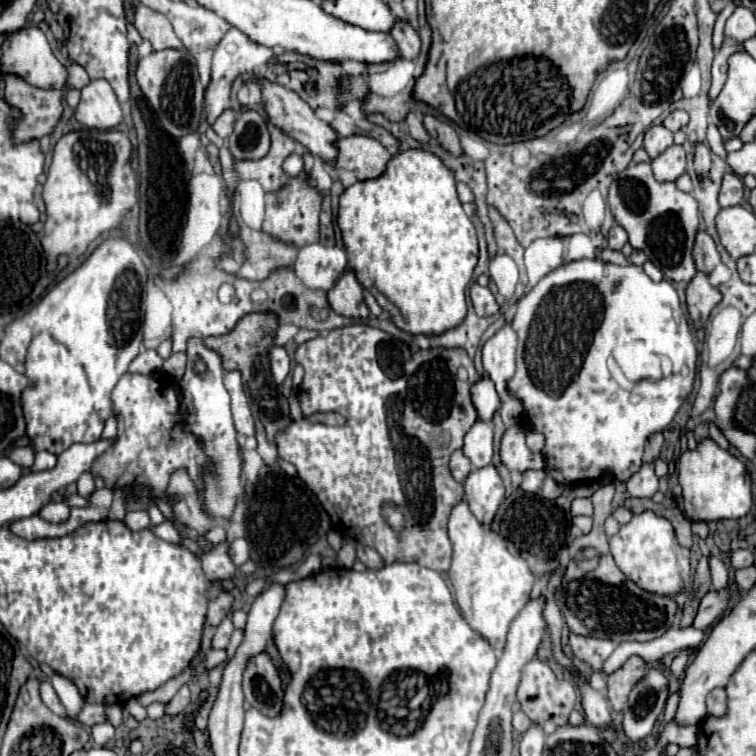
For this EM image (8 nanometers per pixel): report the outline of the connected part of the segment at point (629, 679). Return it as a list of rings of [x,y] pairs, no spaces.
[[[630,656],[614,674],[608,676],[608,700],[612,702],[612,708],[624,708],[626,698],[634,684],[644,676],[646,664],[638,656]]]

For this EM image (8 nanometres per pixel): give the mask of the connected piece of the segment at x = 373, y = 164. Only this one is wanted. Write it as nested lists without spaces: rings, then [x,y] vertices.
[[[368,136],[340,138],[336,140],[336,148],[336,166],[354,172],[358,180],[378,178],[386,170],[386,162],[392,158],[378,140]]]

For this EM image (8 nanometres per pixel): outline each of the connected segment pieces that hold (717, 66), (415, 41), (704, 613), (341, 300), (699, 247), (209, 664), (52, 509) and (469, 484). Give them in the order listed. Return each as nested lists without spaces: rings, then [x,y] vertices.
[[[724,42],[722,48],[716,52],[716,58],[714,58],[714,64],[712,64],[712,86],[710,86],[710,92],[708,92],[710,100],[716,100],[716,96],[720,94],[720,90],[726,82],[726,68],[728,68],[726,60],[728,60],[728,56],[736,50],[742,50],[742,48],[744,48],[742,44]]]
[[[398,20],[394,24],[394,28],[390,30],[390,34],[396,40],[398,50],[400,50],[400,54],[404,58],[412,60],[412,58],[416,58],[420,54],[420,36],[418,36],[418,32],[408,22],[400,22]]]
[[[728,588],[710,590],[700,602],[700,608],[698,608],[698,614],[694,620],[694,628],[706,630],[708,626],[712,626],[728,610],[728,602],[730,602]]]
[[[350,268],[340,276],[340,280],[336,280],[332,292],[328,292],[328,302],[336,314],[348,318],[368,318],[370,314],[364,302],[364,286]]]
[[[698,232],[692,258],[696,262],[696,270],[708,272],[708,274],[712,274],[716,264],[720,264],[720,254],[716,250],[716,244],[706,232]]]
[[[210,650],[206,656],[204,656],[204,666],[206,666],[206,672],[210,672],[212,668],[220,666],[222,662],[226,660],[226,650]]]
[[[48,502],[44,504],[44,508],[40,508],[40,516],[48,522],[64,522],[70,516],[70,508],[66,504]]]
[[[486,466],[472,470],[464,482],[464,500],[480,524],[490,530],[490,522],[504,498],[504,486],[496,468]]]

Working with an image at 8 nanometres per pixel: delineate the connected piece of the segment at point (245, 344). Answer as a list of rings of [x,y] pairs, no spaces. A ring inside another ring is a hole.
[[[252,312],[252,314],[244,316],[244,318],[240,318],[232,332],[228,332],[224,336],[216,336],[216,338],[206,338],[204,340],[210,348],[214,348],[216,352],[220,352],[224,356],[228,366],[232,364],[242,374],[244,392],[248,394],[248,398],[252,402],[254,418],[258,418],[264,424],[266,440],[272,446],[274,446],[276,432],[290,424],[286,398],[278,392],[278,386],[272,380],[270,360],[268,360],[268,350],[274,346],[274,336],[276,336],[278,324],[280,324],[280,320],[278,320],[278,316],[274,312]]]

